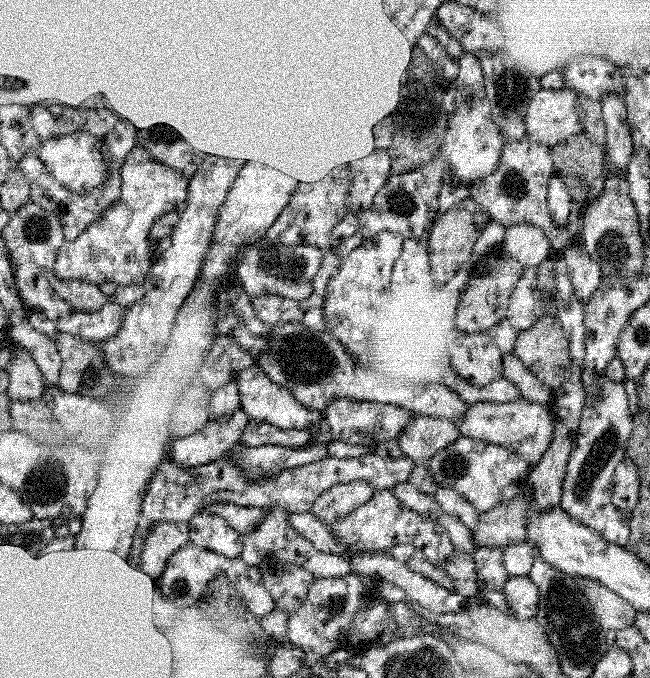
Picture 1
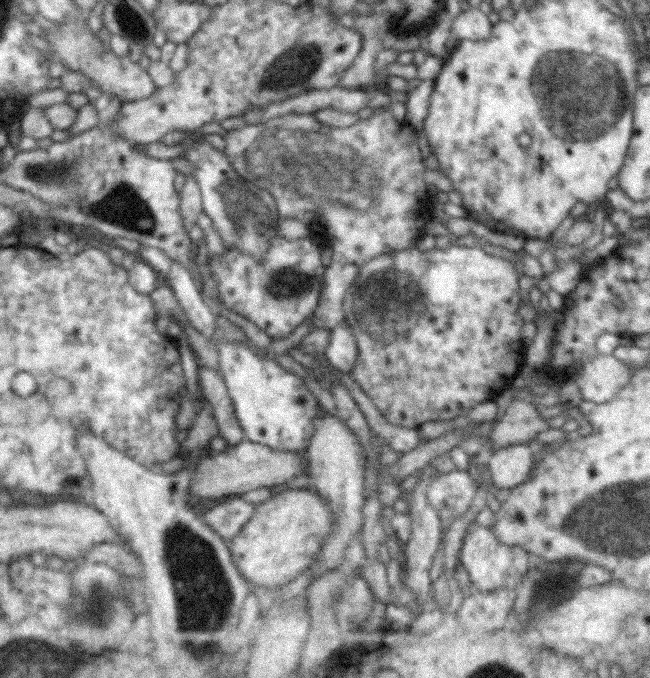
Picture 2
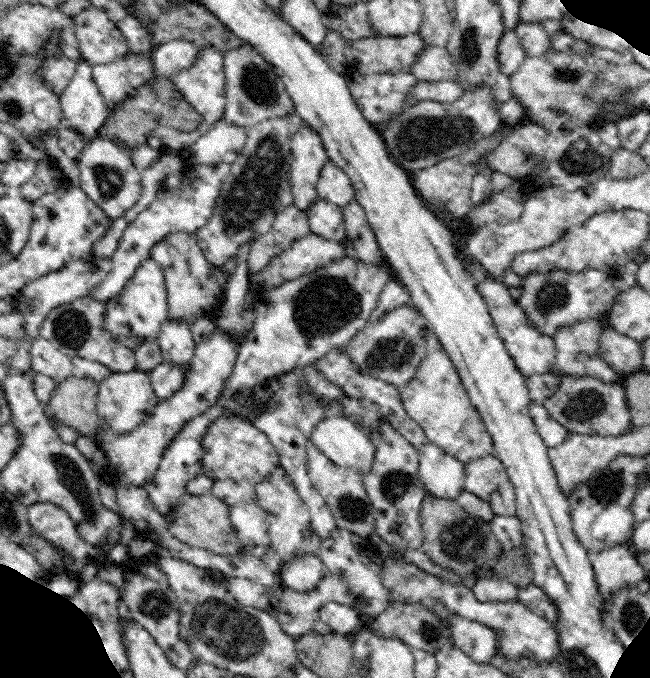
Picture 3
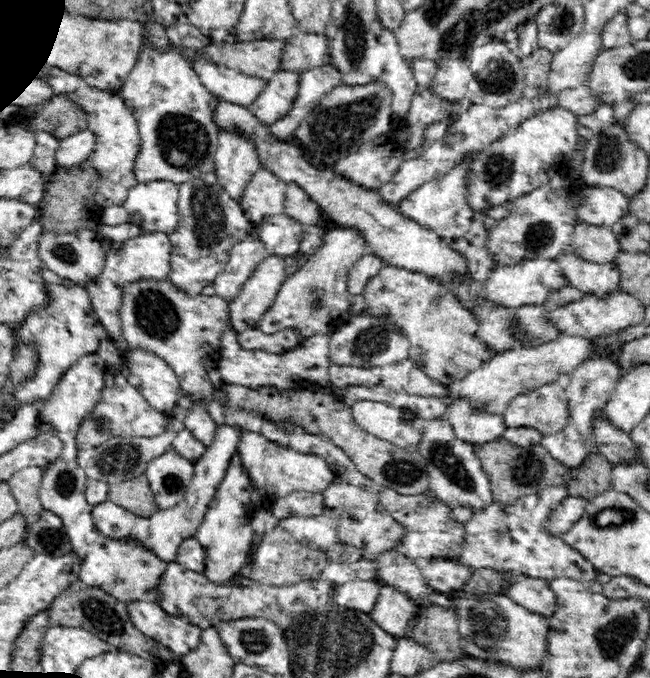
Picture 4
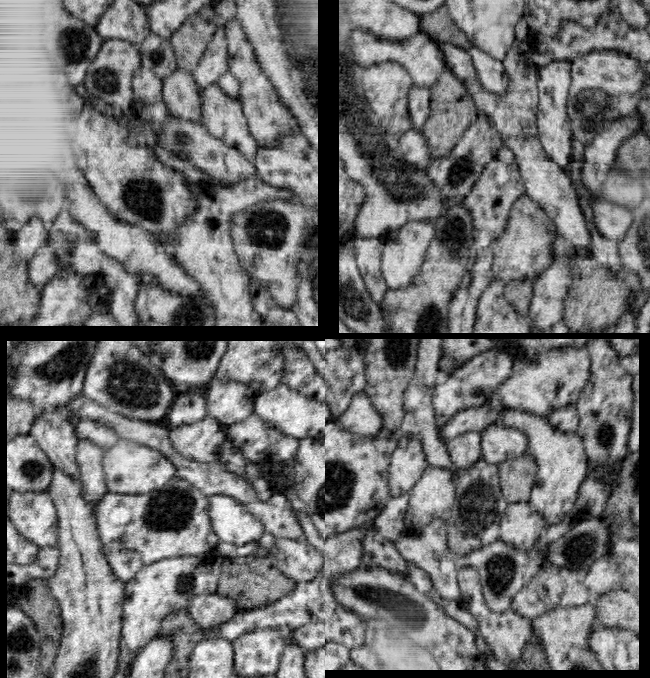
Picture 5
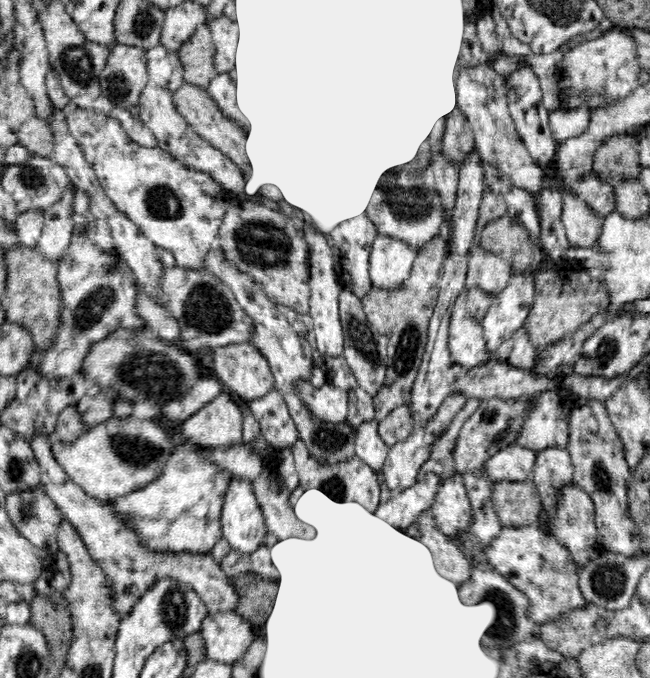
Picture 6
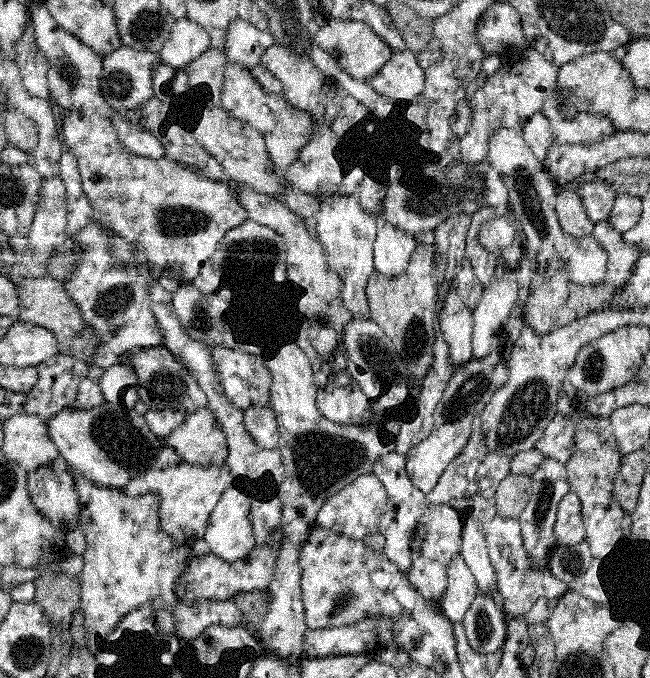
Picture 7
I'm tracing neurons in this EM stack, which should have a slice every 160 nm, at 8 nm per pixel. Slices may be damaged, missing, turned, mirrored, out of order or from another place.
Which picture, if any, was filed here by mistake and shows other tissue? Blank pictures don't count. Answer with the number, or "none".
2

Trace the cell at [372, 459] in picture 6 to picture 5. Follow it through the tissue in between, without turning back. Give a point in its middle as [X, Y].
[362, 417]

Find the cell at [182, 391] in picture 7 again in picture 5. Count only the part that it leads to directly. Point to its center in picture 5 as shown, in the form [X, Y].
[119, 378]

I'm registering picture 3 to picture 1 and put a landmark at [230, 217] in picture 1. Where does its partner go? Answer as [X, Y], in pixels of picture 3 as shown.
[479, 326]

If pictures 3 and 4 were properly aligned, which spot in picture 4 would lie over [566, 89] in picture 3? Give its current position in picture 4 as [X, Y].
[449, 19]

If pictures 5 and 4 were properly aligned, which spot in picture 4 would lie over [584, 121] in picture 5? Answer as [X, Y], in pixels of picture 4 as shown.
[482, 614]

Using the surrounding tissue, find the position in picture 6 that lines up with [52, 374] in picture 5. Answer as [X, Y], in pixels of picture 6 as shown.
[36, 354]

